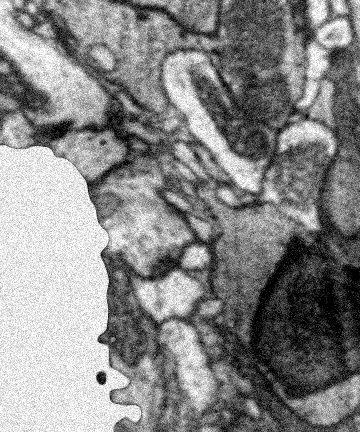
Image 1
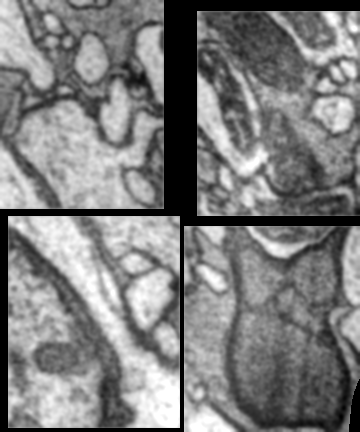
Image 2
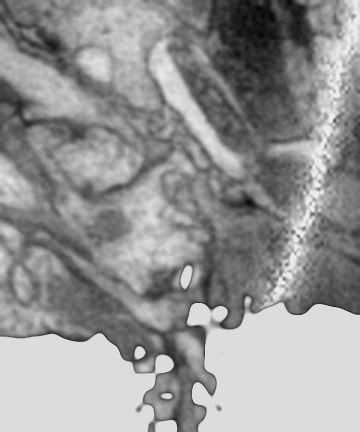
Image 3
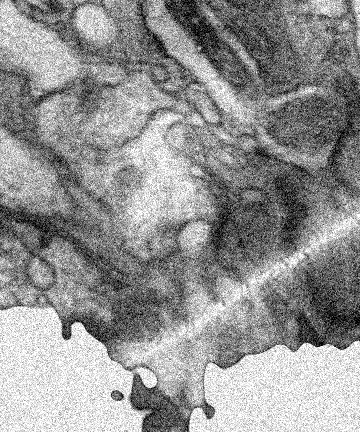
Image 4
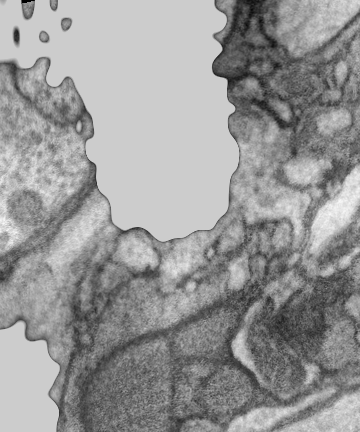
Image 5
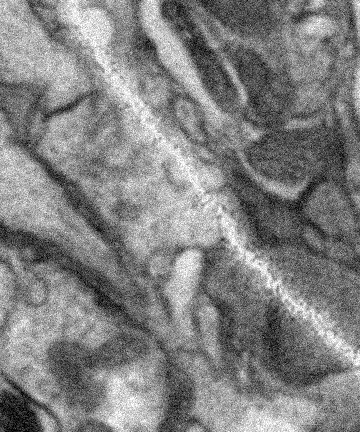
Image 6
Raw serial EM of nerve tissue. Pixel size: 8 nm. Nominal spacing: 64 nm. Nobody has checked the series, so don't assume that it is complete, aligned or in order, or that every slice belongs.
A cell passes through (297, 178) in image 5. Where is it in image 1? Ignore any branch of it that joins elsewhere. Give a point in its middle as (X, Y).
(76, 158)

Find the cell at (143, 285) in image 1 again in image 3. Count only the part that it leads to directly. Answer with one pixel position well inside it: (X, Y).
(159, 314)

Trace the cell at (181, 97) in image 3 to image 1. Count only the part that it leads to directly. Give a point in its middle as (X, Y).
(188, 79)

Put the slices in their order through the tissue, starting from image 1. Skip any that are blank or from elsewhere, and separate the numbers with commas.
1, 3, 4, 6, 2, 5

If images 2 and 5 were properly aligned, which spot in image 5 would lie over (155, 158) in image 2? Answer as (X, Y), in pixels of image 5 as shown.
(263, 233)

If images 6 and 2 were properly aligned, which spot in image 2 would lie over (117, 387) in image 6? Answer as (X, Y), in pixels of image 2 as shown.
(59, 389)

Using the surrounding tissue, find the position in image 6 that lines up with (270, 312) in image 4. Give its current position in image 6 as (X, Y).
(223, 361)

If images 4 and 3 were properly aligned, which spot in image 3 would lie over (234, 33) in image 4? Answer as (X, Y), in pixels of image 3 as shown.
(225, 72)

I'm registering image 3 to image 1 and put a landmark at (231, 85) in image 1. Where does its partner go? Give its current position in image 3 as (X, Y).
(224, 84)

